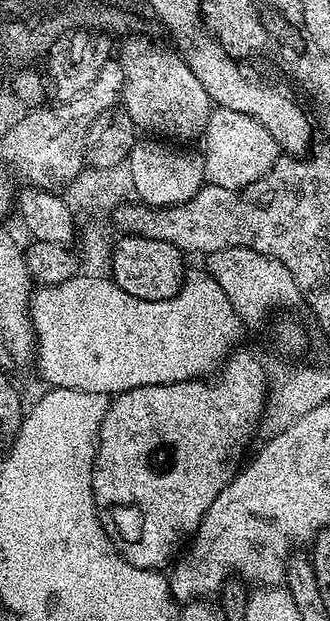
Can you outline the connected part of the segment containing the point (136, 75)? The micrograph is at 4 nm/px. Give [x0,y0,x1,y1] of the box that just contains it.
[117,38,213,140]

